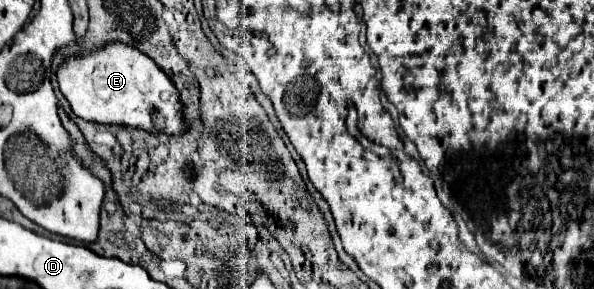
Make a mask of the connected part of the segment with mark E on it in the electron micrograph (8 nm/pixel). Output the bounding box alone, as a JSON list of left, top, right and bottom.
[58,43,190,137]

